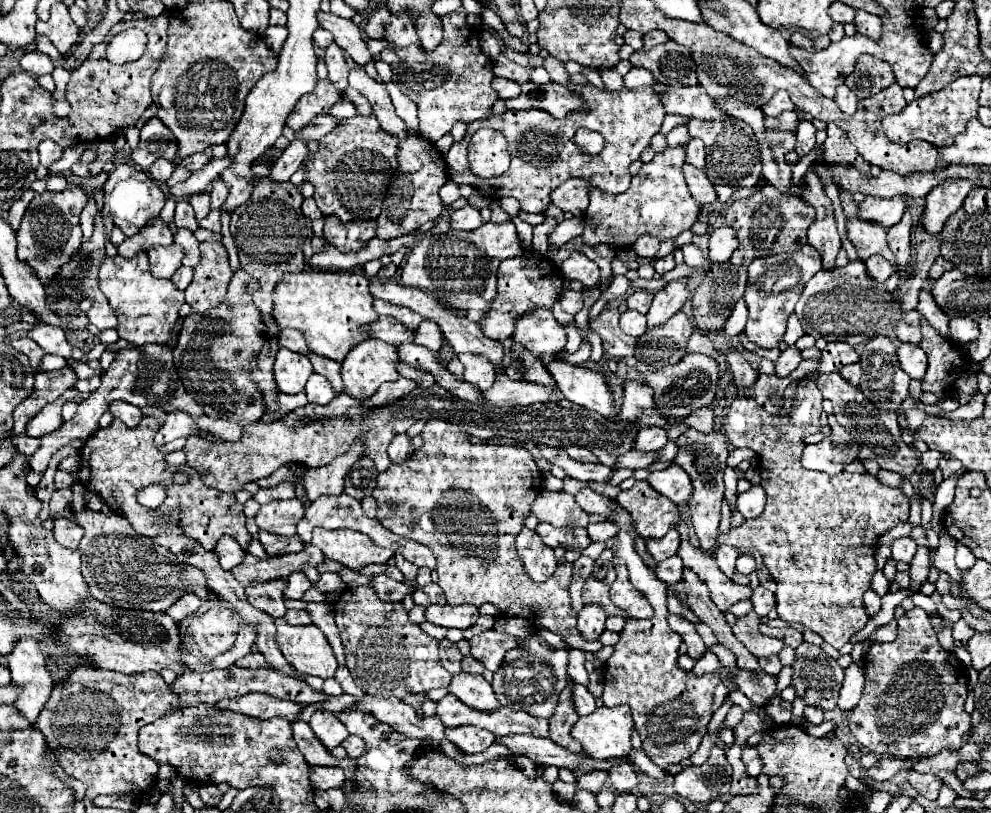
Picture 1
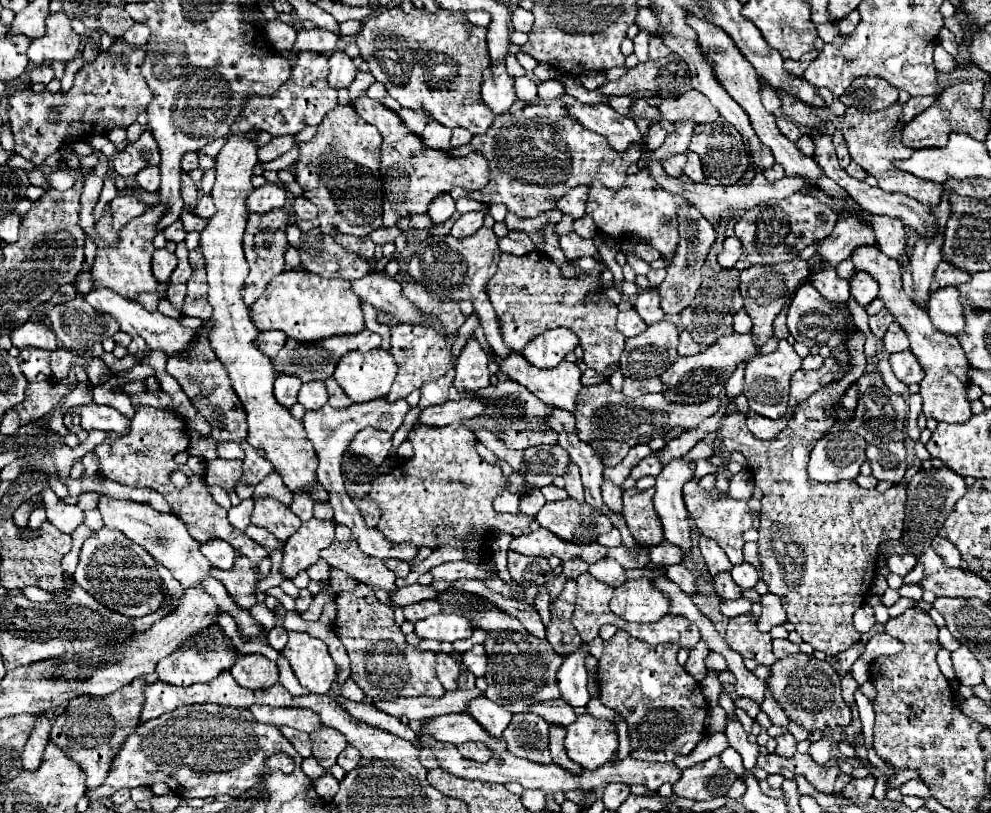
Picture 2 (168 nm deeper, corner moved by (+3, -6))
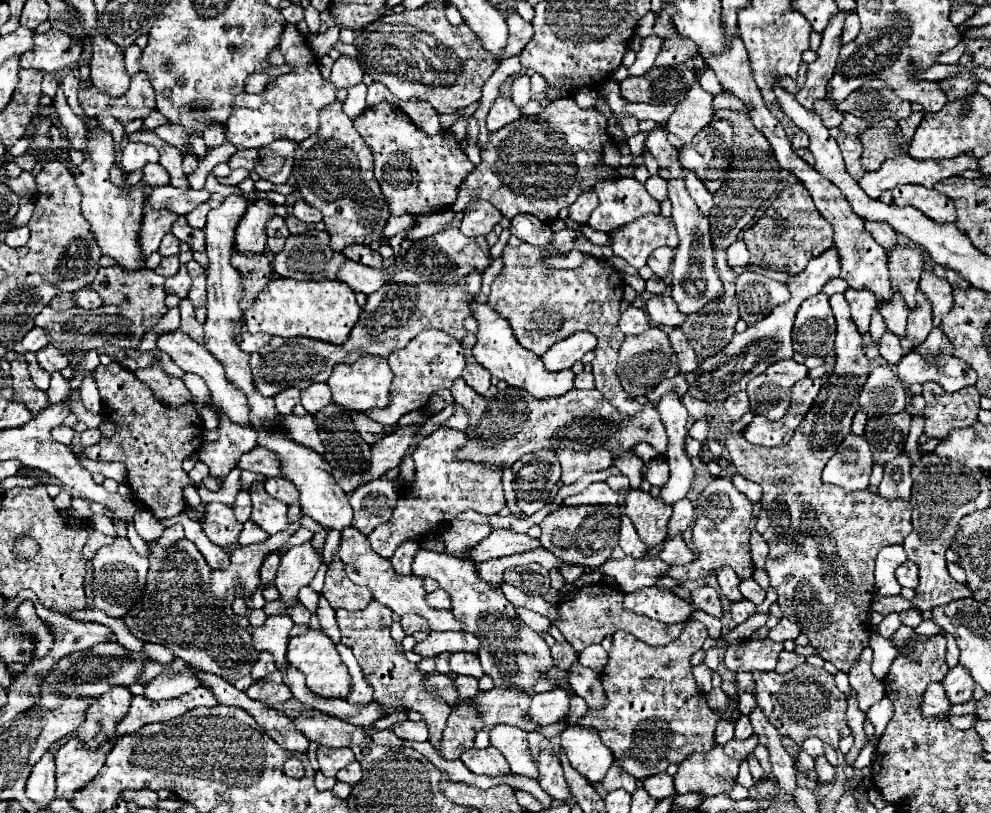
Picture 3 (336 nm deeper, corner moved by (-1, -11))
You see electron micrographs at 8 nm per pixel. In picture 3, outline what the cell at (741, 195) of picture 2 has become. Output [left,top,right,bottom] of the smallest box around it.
[646,176,668,200]

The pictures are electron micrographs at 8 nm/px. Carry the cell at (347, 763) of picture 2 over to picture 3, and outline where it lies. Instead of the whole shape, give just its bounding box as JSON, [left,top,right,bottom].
[336,760,362,786]

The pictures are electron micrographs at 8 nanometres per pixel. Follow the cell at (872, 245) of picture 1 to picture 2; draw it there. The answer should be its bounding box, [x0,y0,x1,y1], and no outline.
[852,247,972,423]

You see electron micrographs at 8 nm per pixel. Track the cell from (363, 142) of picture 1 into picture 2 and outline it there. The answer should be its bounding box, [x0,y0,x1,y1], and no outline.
[294,105,382,237]

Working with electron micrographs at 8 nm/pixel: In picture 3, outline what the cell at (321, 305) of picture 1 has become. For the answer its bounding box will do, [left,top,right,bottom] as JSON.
[244,278,360,344]

